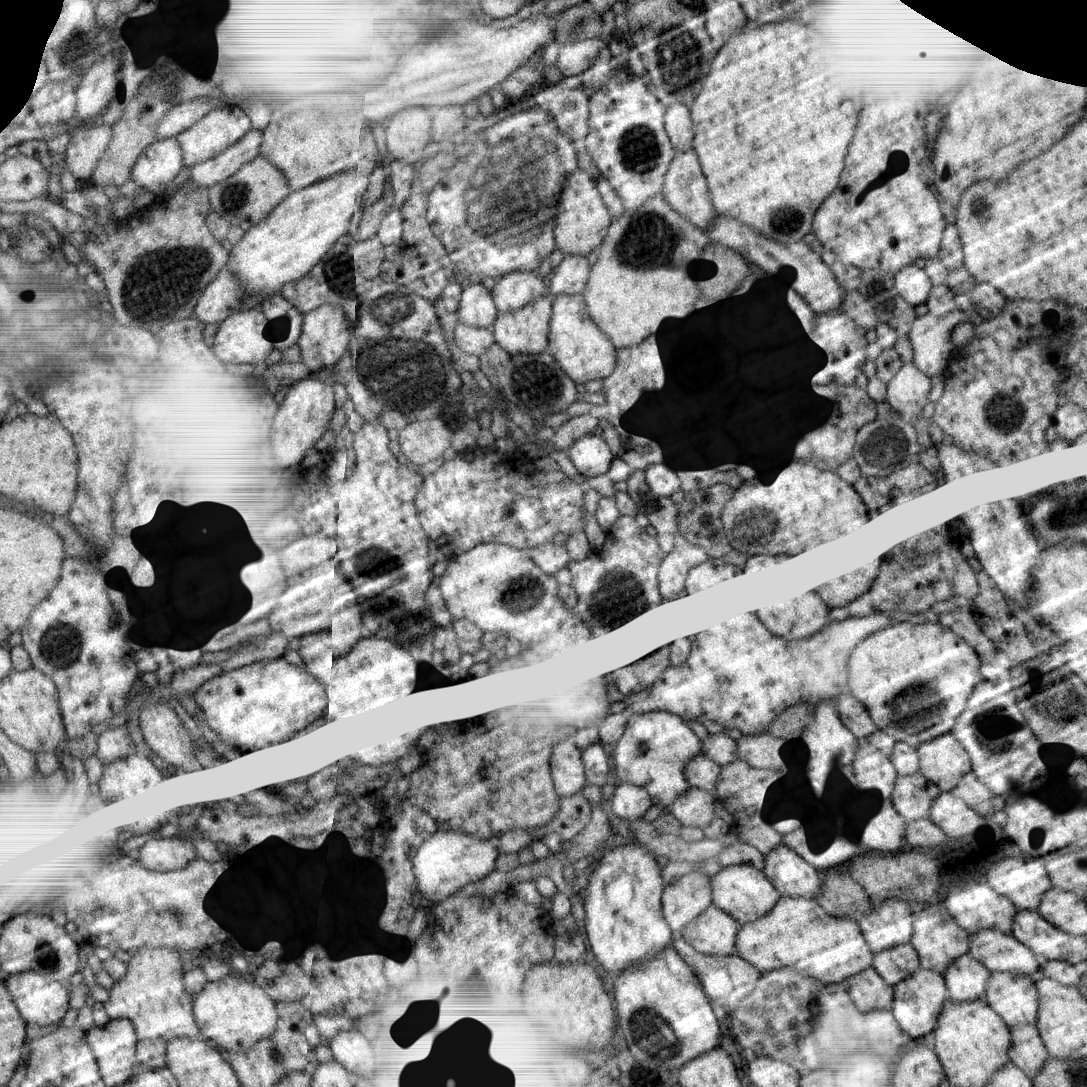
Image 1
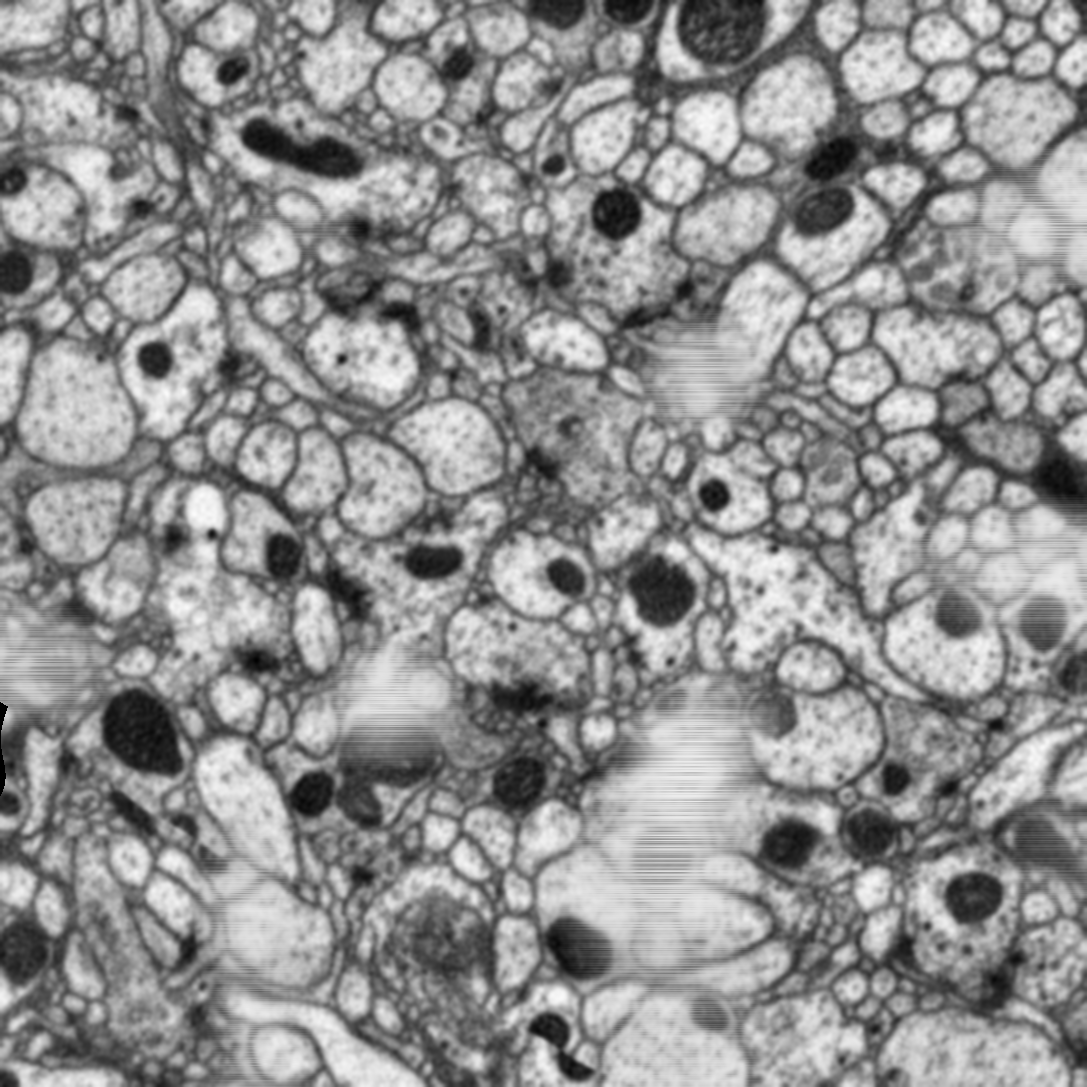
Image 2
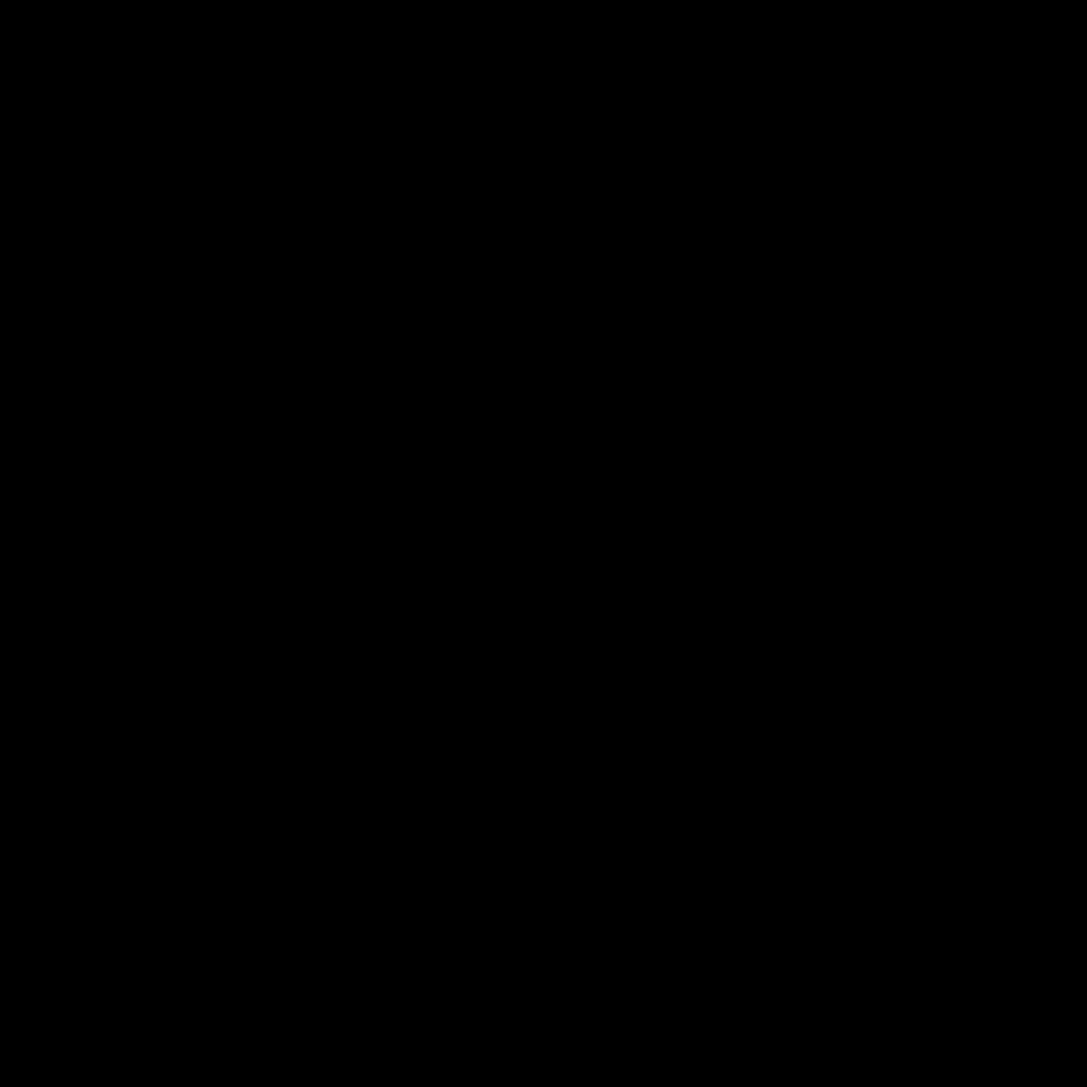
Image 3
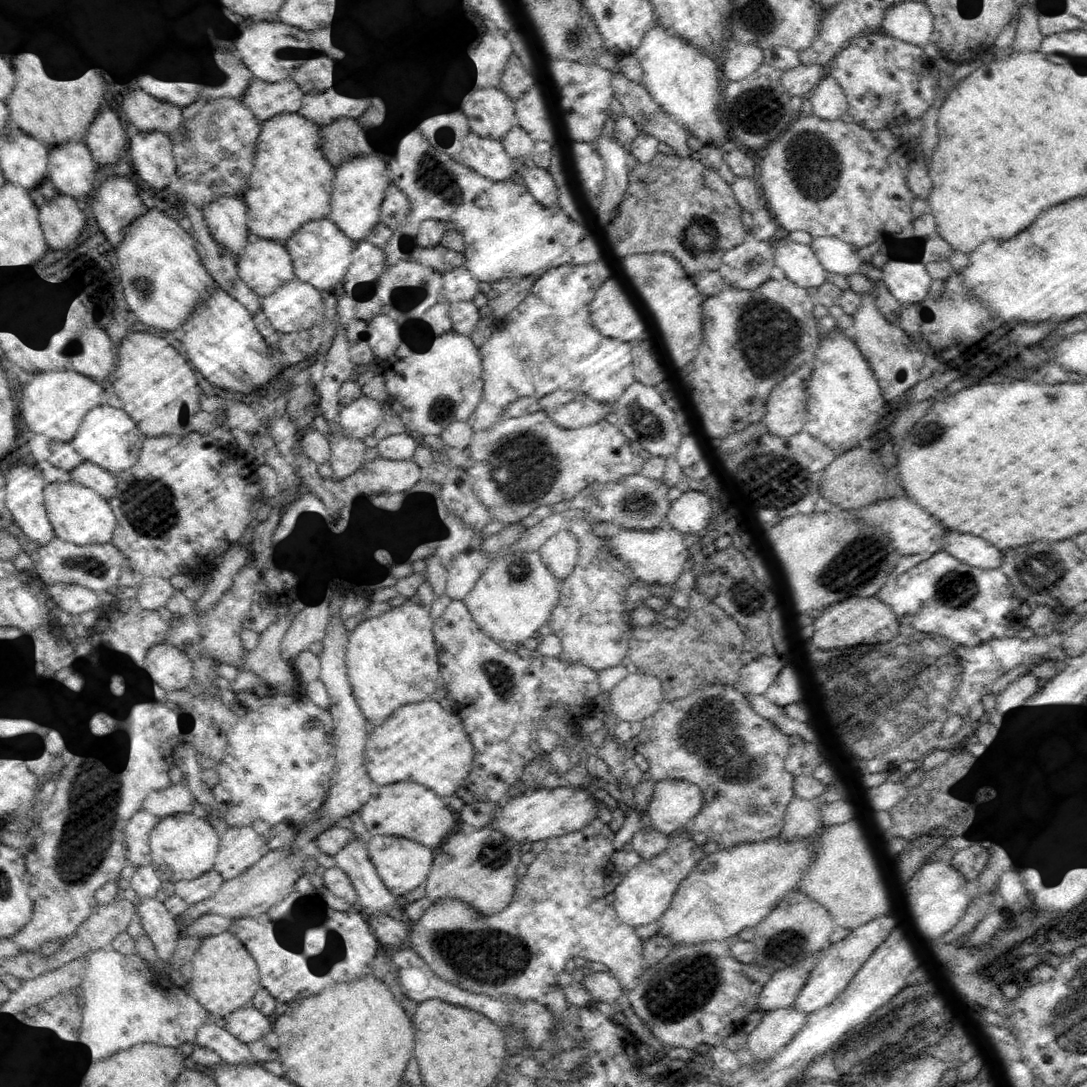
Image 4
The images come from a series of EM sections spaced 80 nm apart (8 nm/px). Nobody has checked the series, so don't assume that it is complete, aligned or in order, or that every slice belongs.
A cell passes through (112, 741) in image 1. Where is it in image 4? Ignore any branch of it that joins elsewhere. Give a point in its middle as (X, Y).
(196, 890)

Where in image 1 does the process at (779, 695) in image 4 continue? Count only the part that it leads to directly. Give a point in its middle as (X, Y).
(476, 306)

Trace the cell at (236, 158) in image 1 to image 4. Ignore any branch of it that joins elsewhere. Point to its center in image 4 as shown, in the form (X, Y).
(780, 991)

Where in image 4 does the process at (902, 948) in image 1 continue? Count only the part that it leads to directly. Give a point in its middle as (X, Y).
(320, 73)

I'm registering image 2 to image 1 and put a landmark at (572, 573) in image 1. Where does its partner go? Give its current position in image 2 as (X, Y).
(614, 614)

